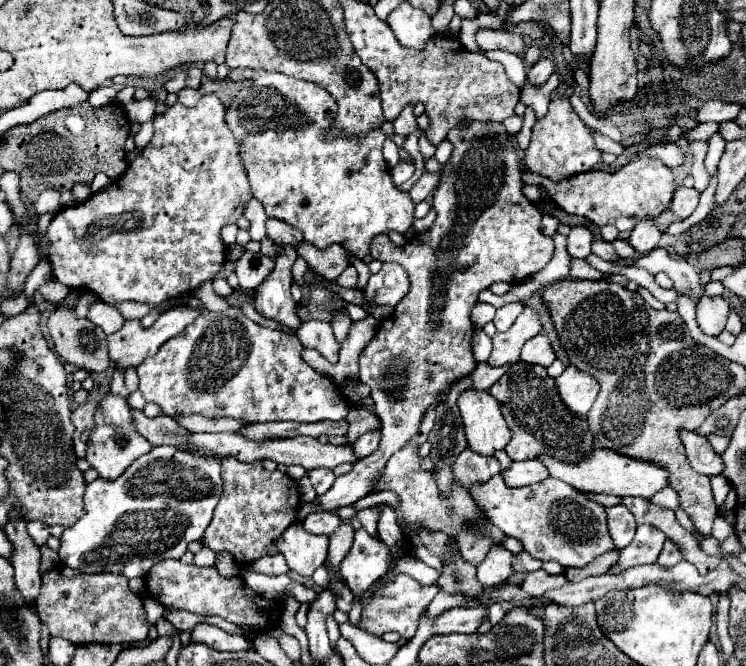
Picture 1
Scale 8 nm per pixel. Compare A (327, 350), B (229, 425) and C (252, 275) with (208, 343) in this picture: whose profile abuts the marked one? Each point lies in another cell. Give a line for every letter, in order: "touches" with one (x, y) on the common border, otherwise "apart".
A: touches (299, 340)
B: touches (213, 417)
C: apart

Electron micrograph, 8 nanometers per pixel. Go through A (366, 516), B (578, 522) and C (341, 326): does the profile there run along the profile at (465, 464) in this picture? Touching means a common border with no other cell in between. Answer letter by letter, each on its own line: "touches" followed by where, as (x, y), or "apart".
A: apart
B: touches (482, 481)
C: apart

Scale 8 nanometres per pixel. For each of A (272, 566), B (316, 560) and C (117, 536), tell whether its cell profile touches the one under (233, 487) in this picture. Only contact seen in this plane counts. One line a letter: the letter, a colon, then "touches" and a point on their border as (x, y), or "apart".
A: touches (262, 556)
B: touches (282, 533)
C: touches (218, 499)

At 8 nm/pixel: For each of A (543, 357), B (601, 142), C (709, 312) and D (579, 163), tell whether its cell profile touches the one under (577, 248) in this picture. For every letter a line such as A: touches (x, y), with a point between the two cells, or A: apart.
A: apart
B: apart
C: apart
D: apart

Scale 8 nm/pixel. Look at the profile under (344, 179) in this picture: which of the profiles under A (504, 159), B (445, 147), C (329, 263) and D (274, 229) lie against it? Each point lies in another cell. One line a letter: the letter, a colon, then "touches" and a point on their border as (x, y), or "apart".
A: touches (374, 237)
B: apart
C: touches (325, 247)
D: touches (289, 224)

